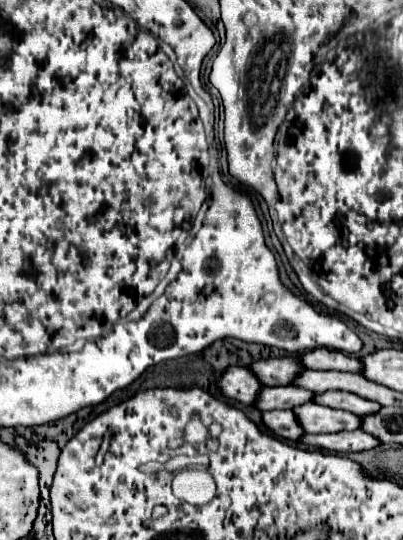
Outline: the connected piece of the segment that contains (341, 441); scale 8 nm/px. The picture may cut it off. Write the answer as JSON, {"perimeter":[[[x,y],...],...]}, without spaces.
{"perimeter":[[[361,429],[357,431],[341,431],[341,433],[327,433],[327,435],[303,435],[301,439],[307,445],[315,445],[321,449],[329,449],[335,453],[351,453],[351,451],[367,451],[379,447],[381,441],[371,433]]]}

